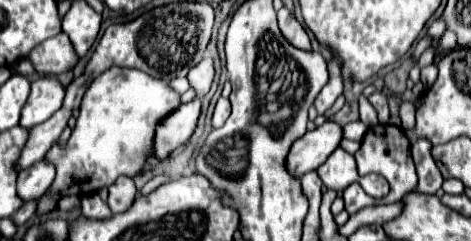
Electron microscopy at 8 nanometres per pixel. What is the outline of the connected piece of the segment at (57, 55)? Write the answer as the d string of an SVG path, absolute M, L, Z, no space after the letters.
M64 32L34 46L26 58L32 62L36 74L40 76L58 76L68 72L78 62L78 56Z

